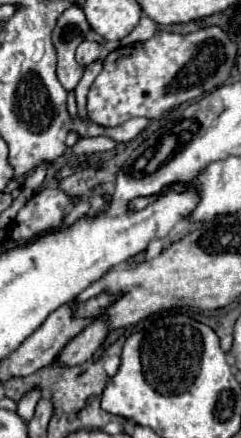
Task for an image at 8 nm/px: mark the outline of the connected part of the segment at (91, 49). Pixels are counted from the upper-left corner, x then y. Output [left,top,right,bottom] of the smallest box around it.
[76,40,120,66]

